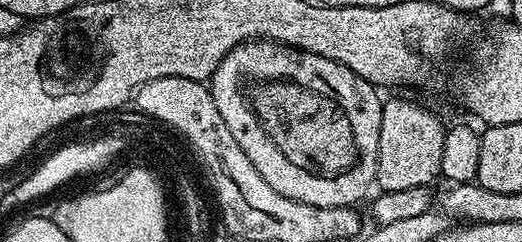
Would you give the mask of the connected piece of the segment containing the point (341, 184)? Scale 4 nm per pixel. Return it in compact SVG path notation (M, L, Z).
M248 40L245 44L235 46L235 50L231 50L225 55L223 62L219 62L219 66L208 81L208 86L219 114L223 114L223 122L227 122L227 130L231 130L235 142L239 142L243 154L247 154L247 158L251 158L251 162L254 164L255 170L259 170L259 174L263 174L263 178L267 178L267 186L271 186L271 190L279 190L279 194L283 194L283 198L295 198L295 202L307 202L311 206L352 208L360 205L360 200L365 195L368 197L374 191L377 183L383 96L374 85L359 78L359 74L347 70L347 66L343 66L339 62L331 62L331 58L323 58L319 54L289 48L285 44L277 44L273 40Z

